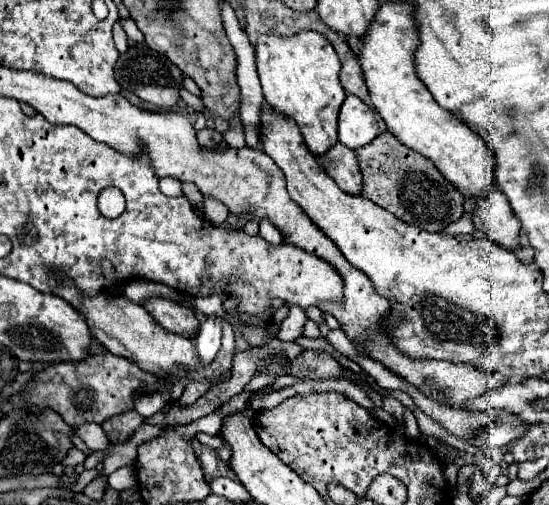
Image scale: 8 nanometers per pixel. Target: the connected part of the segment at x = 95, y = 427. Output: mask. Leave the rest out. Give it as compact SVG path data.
M83 424L77 428L77 436L91 448L91 450L105 450L109 440L99 424Z

